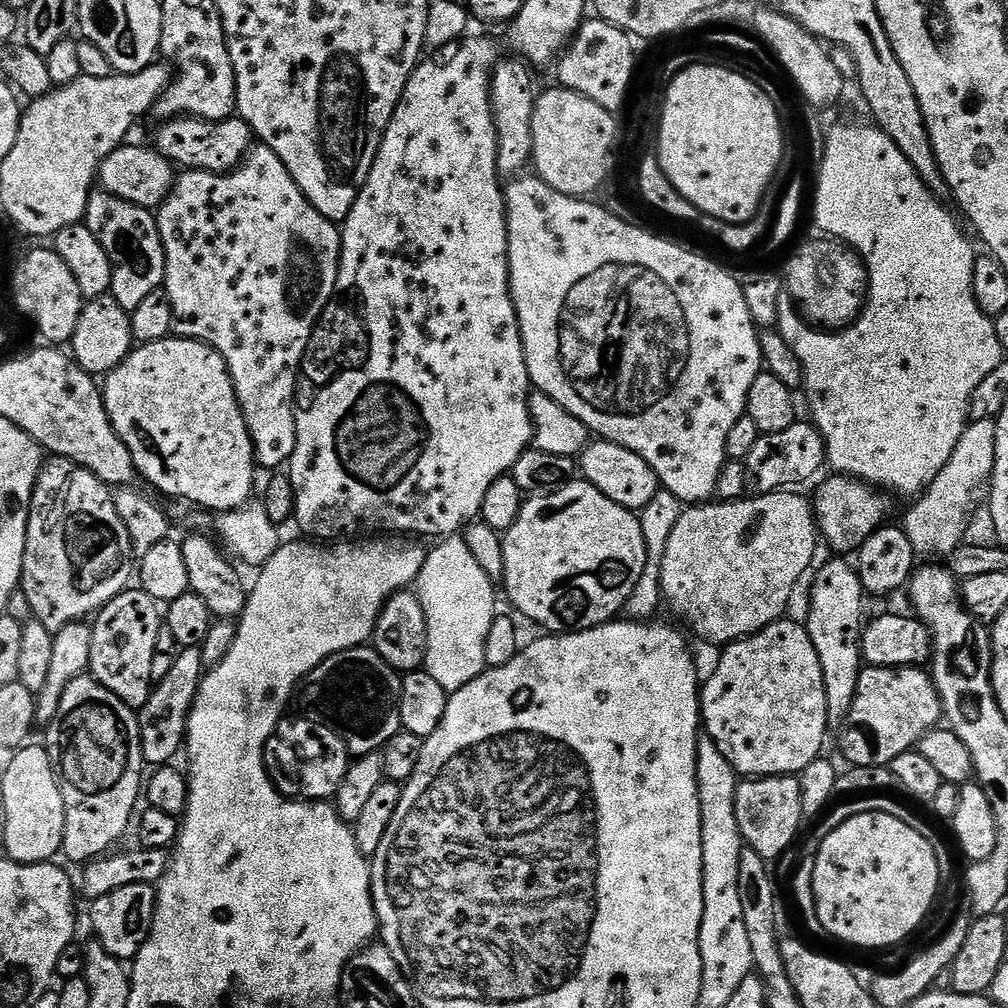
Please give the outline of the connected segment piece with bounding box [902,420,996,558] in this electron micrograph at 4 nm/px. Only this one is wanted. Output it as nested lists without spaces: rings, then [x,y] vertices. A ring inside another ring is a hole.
[[[995,420],[986,422],[971,422],[964,429],[962,438],[958,438],[958,446],[954,446],[954,454],[950,454],[950,462],[938,470],[938,478],[930,482],[930,486],[920,493],[916,504],[904,516],[902,527],[906,538],[910,538],[910,546],[916,551],[920,558],[947,558],[951,552],[965,543],[966,536],[964,531],[968,528],[968,515],[972,512],[972,507],[976,504],[976,499],[983,497],[986,492],[986,485],[992,479],[994,470],[994,430],[996,429]]]

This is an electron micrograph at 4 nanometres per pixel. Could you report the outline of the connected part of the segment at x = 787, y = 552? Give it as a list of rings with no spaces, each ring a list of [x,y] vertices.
[[[781,490],[778,492],[765,492],[763,494],[752,494],[743,500],[726,500],[723,502],[705,502],[695,506],[688,506],[681,511],[674,530],[670,530],[670,542],[666,542],[666,554],[662,554],[662,574],[660,575],[660,595],[672,607],[676,616],[681,616],[686,623],[692,624],[692,628],[704,640],[712,644],[727,646],[735,640],[745,640],[756,632],[761,632],[766,626],[775,624],[777,620],[785,615],[788,603],[796,592],[796,583],[804,576],[804,571],[812,564],[816,556],[816,540],[818,544],[818,525],[814,504],[811,499],[799,496],[796,490]]]

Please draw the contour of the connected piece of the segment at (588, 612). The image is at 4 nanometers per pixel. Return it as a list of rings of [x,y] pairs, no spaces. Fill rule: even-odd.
[[[577,478],[564,488],[559,488],[551,494],[536,494],[525,499],[522,510],[507,532],[503,533],[505,572],[502,583],[504,589],[508,591],[508,600],[525,616],[528,620],[533,620],[536,624],[541,624],[544,630],[552,634],[562,632],[581,632],[587,628],[597,628],[600,624],[615,621],[624,612],[626,602],[630,594],[634,594],[634,586],[638,586],[638,578],[642,578],[642,570],[646,570],[648,555],[646,554],[646,542],[642,538],[642,526],[639,515],[631,508],[618,506],[618,502],[610,502],[602,490],[598,490],[594,485],[588,483],[583,478]]]

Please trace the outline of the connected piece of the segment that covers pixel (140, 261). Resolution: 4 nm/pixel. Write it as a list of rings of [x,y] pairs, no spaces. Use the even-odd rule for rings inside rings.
[[[103,190],[88,193],[88,205],[84,211],[83,223],[88,225],[90,234],[102,242],[106,258],[112,267],[111,296],[130,314],[142,301],[155,292],[161,291],[166,270],[166,254],[162,238],[158,234],[155,215],[147,208],[140,208],[134,202],[126,202]]]

